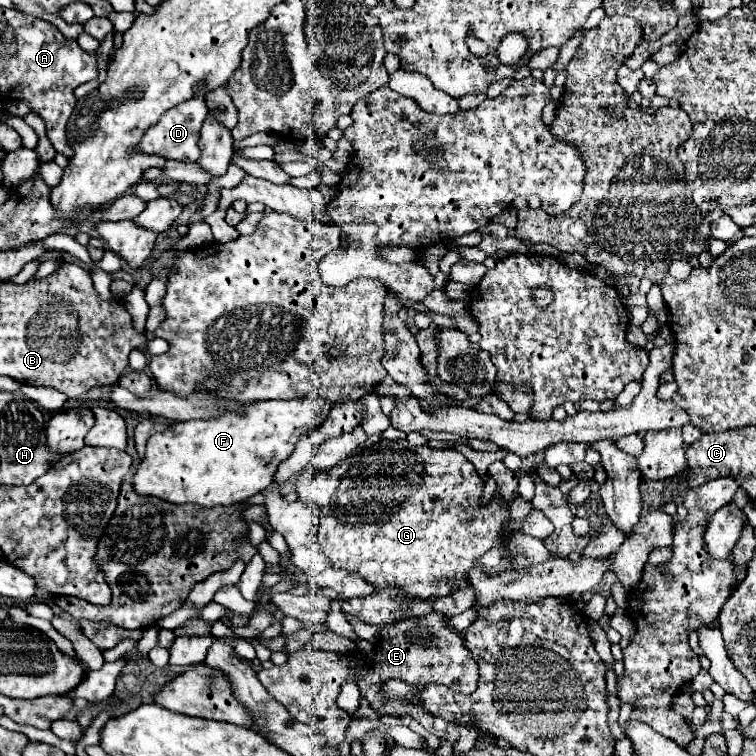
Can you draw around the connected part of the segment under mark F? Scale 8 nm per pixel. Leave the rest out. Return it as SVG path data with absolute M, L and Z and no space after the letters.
M293 399L255 401L247 415L175 423L147 441L145 459L133 475L133 489L139 495L159 497L173 505L217 507L247 501L271 485L279 463L295 451L299 437L315 425L319 427L325 417L325 401Z

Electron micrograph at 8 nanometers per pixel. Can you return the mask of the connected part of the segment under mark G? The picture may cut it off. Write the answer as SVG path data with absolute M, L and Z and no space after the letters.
M379 439L353 451L329 471L305 471L297 481L297 491L301 501L315 503L321 509L317 537L333 567L361 575L375 589L399 587L403 595L421 599L447 597L471 585L471 561L483 555L481 549L497 547L505 551L509 547L509 537L503 535L509 523L509 507L501 505L499 487L495 489L493 501L481 505L485 481L475 471L475 465L455 449L413 447L407 439Z

